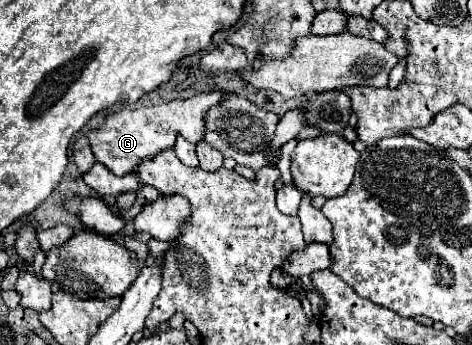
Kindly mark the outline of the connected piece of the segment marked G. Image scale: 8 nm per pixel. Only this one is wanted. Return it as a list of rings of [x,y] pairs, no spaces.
[[[213,90],[207,94],[197,94],[189,100],[171,100],[171,102],[149,106],[149,108],[121,108],[109,114],[103,126],[87,132],[95,160],[105,164],[113,174],[123,176],[123,174],[135,172],[143,158],[155,156],[165,148],[173,148],[177,134],[181,134],[189,142],[199,142],[203,136],[205,112],[211,106],[219,104],[221,96],[223,96],[221,92]]]

